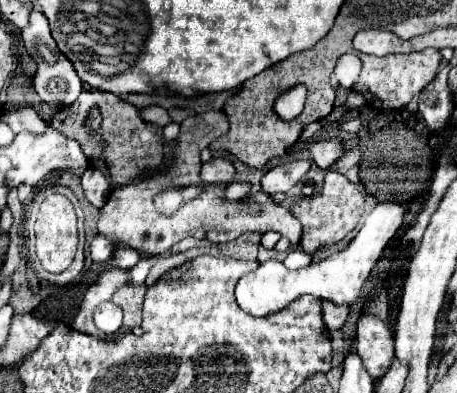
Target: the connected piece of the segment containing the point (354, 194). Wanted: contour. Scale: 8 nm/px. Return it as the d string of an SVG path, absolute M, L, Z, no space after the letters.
M329 170L325 174L325 182L323 182L321 192L317 192L317 194L313 194L309 198L299 198L291 206L291 214L303 226L301 248L307 254L315 254L321 248L327 248L331 244L341 242L345 238L345 234L355 230L363 210L365 210L365 196L363 196L363 192L347 176Z

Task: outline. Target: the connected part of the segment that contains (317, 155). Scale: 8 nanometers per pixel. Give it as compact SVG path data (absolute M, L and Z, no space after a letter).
M303 138L303 140L301 140L301 146L313 152L315 164L317 164L319 168L323 168L323 170L331 168L333 164L337 164L337 162L347 154L347 150L343 148L341 142L339 142L339 144L331 144L331 142L315 142L315 144L309 144L309 142L305 142L305 138Z

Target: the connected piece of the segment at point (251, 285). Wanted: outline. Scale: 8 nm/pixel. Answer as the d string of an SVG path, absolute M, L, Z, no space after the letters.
M391 202L377 204L373 208L373 212L367 216L359 234L353 238L353 242L343 252L337 252L323 262L313 262L309 268L289 270L289 268L285 268L283 262L277 262L277 260L269 260L269 262L261 264L255 272L245 274L237 282L235 298L237 298L239 308L251 316L263 318L263 316L285 310L293 300L297 300L303 294L311 294L319 300L327 300L337 306L351 308L357 302L359 292L361 292L371 268L379 260L383 248L395 236L395 232L401 228L405 212L407 212L407 208L401 204L391 204Z

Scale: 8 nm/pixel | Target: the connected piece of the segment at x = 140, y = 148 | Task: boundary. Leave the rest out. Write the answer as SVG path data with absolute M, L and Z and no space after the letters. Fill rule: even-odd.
M85 88L69 108L61 108L53 116L51 124L67 138L77 140L87 158L103 158L115 184L127 184L139 176L155 174L163 166L163 152L157 150L157 140L163 140L163 128L145 122L135 106L131 106L129 102L117 102L115 96L109 96L105 92L93 92L93 88ZM91 108L99 108L103 118L97 136L91 134L85 126L85 118ZM101 140L109 144L105 150L99 148Z

